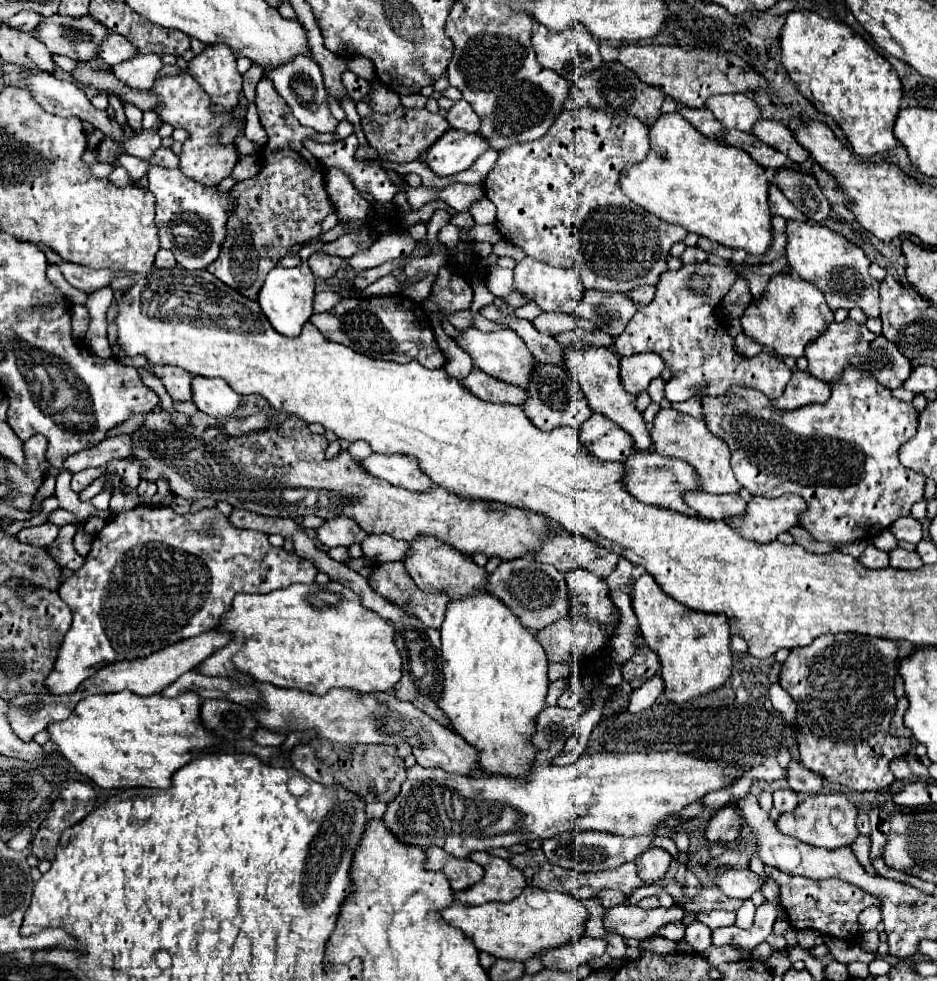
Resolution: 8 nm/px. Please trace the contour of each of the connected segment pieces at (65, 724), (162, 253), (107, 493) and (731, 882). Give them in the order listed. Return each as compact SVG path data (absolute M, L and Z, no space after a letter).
M129 690L115 694L95 694L81 700L75 708L77 720L63 720L49 724L49 740L57 746L57 752L75 766L77 772L89 776L101 788L123 788L123 786L149 786L149 788L167 788L169 778L175 770L189 762L189 752L199 752L211 744L219 744L217 738L209 738L197 722L201 708L201 698L193 692L179 694L177 698L165 698L161 694L137 696Z
M159 250L157 252L157 258L155 258L155 266L157 268L173 268L177 264L177 260L175 260L175 256L171 254L171 250Z
M107 486L99 494L94 496L90 502L94 505L97 510L108 510L109 502L112 497L112 487Z
M717 870L715 878L713 878L713 884L723 892L727 894L729 898L741 898L741 900L747 900L751 898L751 894L755 890L761 888L763 880L753 872L753 870Z

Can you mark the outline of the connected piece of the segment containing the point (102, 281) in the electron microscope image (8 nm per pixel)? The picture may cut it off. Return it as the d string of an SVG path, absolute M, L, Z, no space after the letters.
M47 246L41 250L45 252L47 256L47 262L51 264L57 264L65 276L65 280L77 288L77 290L83 290L85 294L93 294L95 290L103 288L103 286L109 286L115 278L121 278L125 276L123 270L109 270L109 268L101 268L101 270L93 270L93 268L87 268L87 266L81 266L81 264L71 264L71 262L63 262L59 258L59 254L55 254L53 250L49 250Z

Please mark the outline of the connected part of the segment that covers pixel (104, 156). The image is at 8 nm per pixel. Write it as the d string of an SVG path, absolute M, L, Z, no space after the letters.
M105 138L101 144L99 144L99 162L115 162L115 154L117 154L117 146L113 146L111 138Z

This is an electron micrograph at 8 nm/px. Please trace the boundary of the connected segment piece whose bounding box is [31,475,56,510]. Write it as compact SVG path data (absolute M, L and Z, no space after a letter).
M50 475L44 479L43 484L35 495L31 510L35 510L44 499L54 495L55 484L56 476Z

